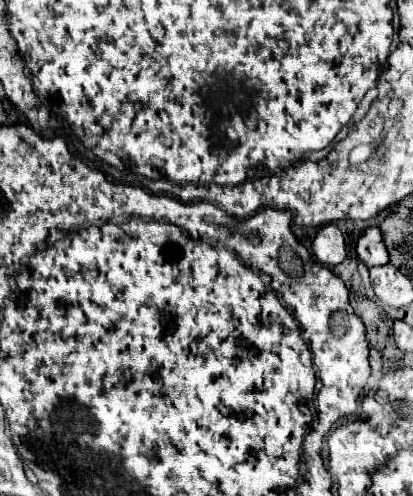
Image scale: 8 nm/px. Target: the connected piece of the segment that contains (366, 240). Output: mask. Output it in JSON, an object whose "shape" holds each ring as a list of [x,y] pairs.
{"shape":[[[370,227],[370,229],[364,231],[364,235],[358,239],[356,251],[358,251],[358,259],[368,269],[388,263],[388,251],[384,247],[384,241],[382,241],[378,227]]]}

